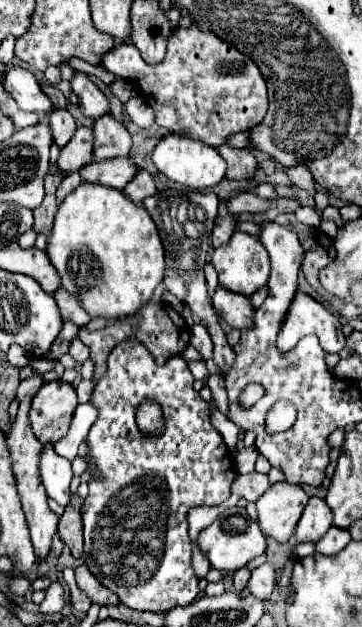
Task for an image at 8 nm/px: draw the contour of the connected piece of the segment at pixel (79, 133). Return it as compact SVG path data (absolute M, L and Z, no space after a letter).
M77 127L71 141L65 147L61 147L57 167L65 173L81 169L81 165L87 165L89 161L93 161L91 149L93 149L91 129L89 127Z

